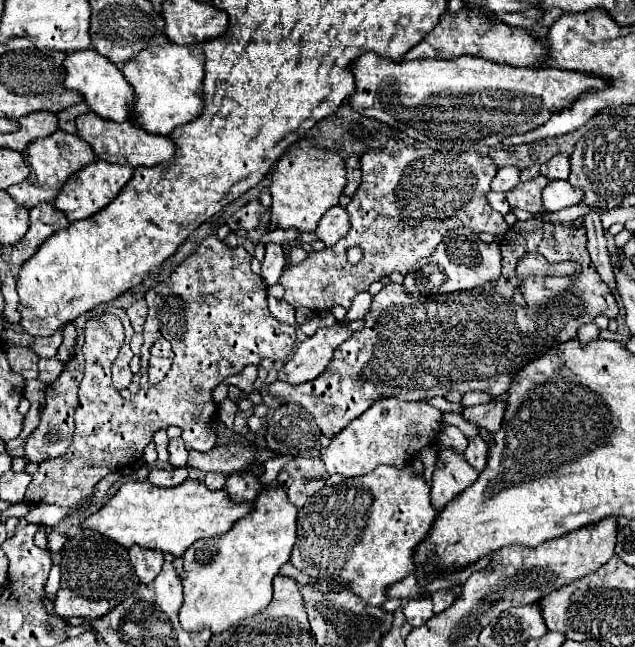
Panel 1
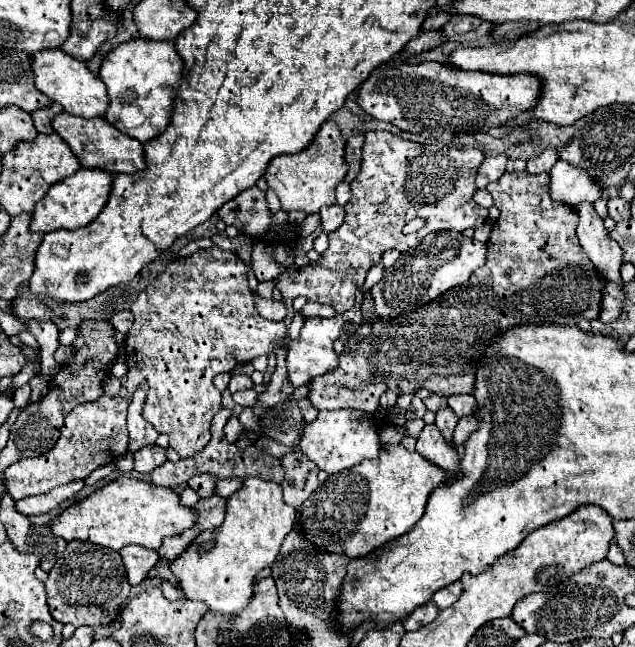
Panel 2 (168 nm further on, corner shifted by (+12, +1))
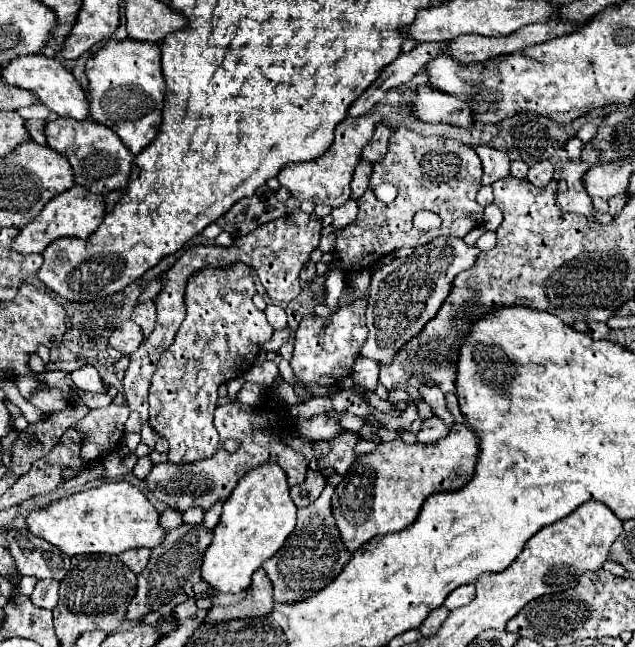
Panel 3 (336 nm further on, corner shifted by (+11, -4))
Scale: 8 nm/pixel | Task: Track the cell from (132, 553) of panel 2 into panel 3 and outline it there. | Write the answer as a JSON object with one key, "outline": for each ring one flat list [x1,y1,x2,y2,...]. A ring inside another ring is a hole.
{"outline":[[135,548,135,550,127,550,127,552,119,554,119,558,121,558,121,562,123,562,125,566,129,566,135,574,139,574,139,572,145,568,145,564,147,564,149,554,151,554,149,548]]}

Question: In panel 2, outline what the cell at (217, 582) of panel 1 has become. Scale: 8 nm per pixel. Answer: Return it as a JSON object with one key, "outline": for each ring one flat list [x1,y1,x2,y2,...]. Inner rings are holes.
{"outline":[[246,477,242,489,228,497,224,523,218,529,202,531,184,553,172,561,170,571,178,581,178,591,184,599,202,601,216,613,232,615,244,611,252,601,256,575,274,563,294,521,296,509,282,501,282,489,278,483]]}

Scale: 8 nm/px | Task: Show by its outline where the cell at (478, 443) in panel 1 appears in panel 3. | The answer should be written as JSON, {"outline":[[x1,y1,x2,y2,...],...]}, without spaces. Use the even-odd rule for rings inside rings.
{"outline":[[421,386,419,392,421,392,423,400,431,406,433,414,439,416,439,418,443,418,443,422,445,422,447,426,453,426,453,416,449,414,449,410,447,410,447,406,445,406,445,396,443,396,443,392,441,392,437,386]]}

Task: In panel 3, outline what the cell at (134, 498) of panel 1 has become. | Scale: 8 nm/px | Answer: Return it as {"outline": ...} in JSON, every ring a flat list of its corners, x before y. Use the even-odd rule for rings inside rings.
{"outline":[[105,482,33,510,27,516,27,530,57,546,67,556,77,554,121,554,131,548,153,548,161,544,165,530,157,522,159,514,141,490,129,482]]}

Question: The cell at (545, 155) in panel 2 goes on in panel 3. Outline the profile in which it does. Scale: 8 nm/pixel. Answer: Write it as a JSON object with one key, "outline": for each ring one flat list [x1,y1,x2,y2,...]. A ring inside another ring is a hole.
{"outline":[[543,160,543,162,537,162,535,166,529,168,529,174,527,174,527,180,533,184,533,186,547,186,549,180,553,178,553,164,549,160]]}

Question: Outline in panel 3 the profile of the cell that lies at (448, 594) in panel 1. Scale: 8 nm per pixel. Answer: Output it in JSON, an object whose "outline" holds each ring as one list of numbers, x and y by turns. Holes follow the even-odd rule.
{"outline":[[465,584,465,586,455,588,455,590,447,596,447,600,445,600,443,606,447,606,449,610,455,610,455,608,461,608,461,606,469,604,473,598,475,598,475,584]]}

